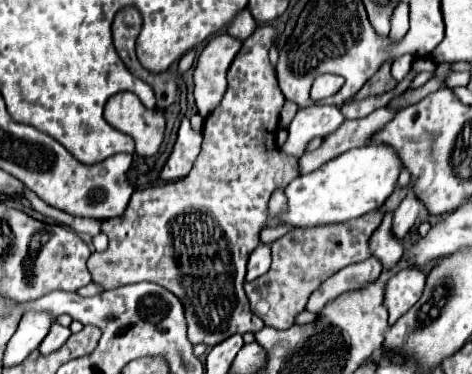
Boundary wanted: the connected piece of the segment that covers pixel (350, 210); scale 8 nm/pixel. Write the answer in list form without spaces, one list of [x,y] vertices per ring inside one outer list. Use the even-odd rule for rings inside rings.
[[[367,145],[363,149],[351,149],[343,155],[327,161],[319,169],[293,179],[293,183],[289,183],[285,189],[287,211],[283,211],[279,215],[279,221],[281,221],[281,225],[291,225],[293,229],[311,229],[311,227],[319,227],[319,225],[345,223],[345,221],[363,217],[365,213],[381,207],[385,203],[385,199],[393,193],[399,171],[401,171],[401,159],[399,159],[397,151],[389,145]]]

